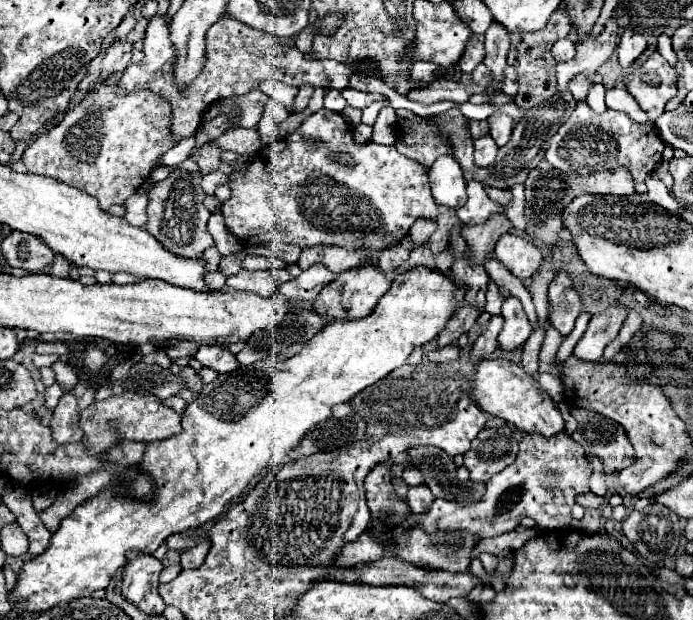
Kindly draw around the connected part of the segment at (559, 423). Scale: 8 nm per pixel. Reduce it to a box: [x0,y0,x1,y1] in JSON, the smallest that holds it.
[474,359,564,437]

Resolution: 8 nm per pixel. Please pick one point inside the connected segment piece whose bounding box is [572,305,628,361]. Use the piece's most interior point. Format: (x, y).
(601, 330)

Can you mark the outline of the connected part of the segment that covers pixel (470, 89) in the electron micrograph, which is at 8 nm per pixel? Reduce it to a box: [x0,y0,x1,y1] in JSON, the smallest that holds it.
[410,79,488,105]

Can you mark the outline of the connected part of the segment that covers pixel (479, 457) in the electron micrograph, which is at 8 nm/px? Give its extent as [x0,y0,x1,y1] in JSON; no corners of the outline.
[464,429,518,483]

